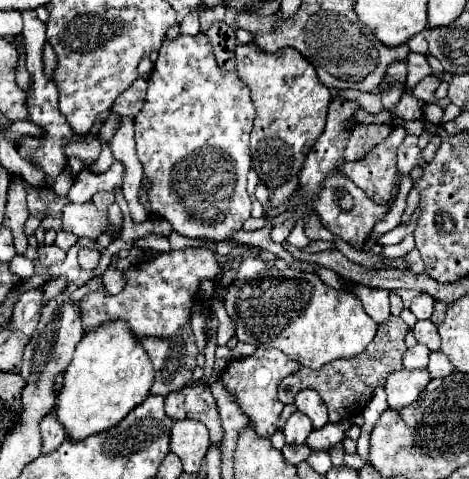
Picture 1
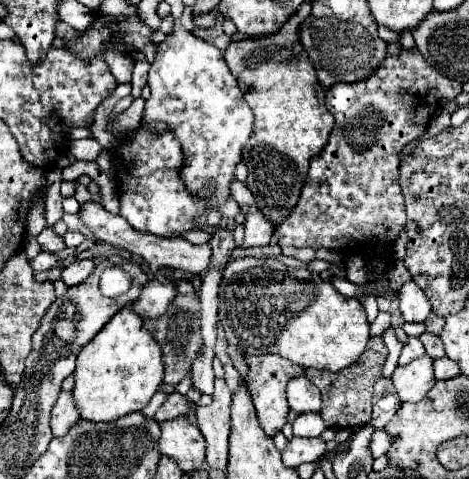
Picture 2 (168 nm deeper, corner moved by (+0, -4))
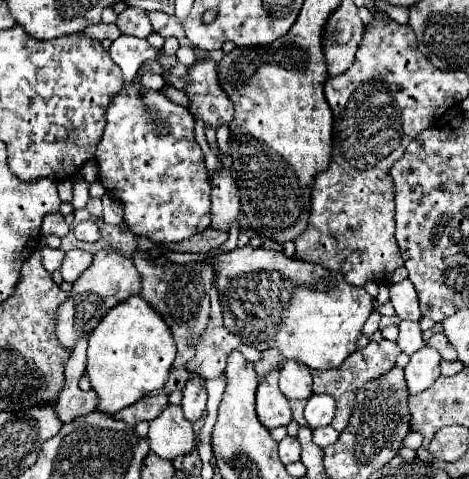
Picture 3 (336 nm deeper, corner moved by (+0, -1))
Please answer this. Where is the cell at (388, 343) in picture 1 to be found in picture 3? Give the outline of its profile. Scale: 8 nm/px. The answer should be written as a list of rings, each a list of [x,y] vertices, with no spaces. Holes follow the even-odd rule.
[[[387,339],[371,341],[365,349],[351,353],[339,367],[327,369],[327,371],[311,371],[311,375],[313,375],[313,393],[327,393],[337,401],[337,411],[335,411],[335,417],[333,417],[333,423],[331,423],[333,429],[343,431],[347,427],[347,421],[349,421],[351,409],[355,405],[355,393],[357,393],[359,385],[367,383],[369,379],[381,377],[381,373],[391,371],[395,367],[395,359],[397,359],[399,353],[401,353],[401,349],[395,341],[387,341]]]

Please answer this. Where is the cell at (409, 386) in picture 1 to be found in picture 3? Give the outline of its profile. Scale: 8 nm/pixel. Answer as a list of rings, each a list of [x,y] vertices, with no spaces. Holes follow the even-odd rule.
[[[427,345],[411,355],[405,367],[405,377],[411,395],[421,393],[435,383],[435,379],[439,377],[439,363],[441,363],[441,355]]]

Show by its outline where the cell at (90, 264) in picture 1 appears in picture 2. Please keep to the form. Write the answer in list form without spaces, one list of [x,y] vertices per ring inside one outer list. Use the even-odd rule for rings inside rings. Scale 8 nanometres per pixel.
[[[79,260],[79,262],[73,262],[71,266],[63,268],[61,280],[67,286],[75,286],[75,284],[85,282],[93,274],[93,270],[95,270],[95,262],[93,260]]]

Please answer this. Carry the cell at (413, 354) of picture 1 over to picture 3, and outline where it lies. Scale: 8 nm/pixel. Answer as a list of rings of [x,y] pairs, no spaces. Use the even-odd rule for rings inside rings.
[[[401,321],[399,323],[397,345],[407,355],[413,355],[415,351],[419,351],[425,345],[423,343],[423,335],[421,335],[421,327],[419,327],[417,321]]]

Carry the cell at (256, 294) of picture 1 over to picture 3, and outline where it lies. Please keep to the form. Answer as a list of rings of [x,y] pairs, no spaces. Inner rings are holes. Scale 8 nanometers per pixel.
[[[245,245],[231,253],[215,255],[205,263],[209,263],[217,275],[217,287],[227,329],[255,349],[277,347],[283,357],[301,361],[309,369],[339,367],[355,351],[355,343],[363,333],[363,325],[373,311],[371,295],[363,287],[349,285],[343,273],[329,271],[321,265],[311,265],[299,259],[289,259],[281,251],[263,247],[253,249],[251,245]]]

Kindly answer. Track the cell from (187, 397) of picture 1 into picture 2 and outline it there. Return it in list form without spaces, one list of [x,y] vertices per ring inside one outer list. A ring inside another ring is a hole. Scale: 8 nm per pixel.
[[[173,392],[173,394],[165,400],[165,404],[157,410],[155,418],[157,418],[157,422],[175,420],[175,418],[179,418],[179,416],[189,416],[191,410],[195,410],[195,404],[191,404],[191,402],[187,400],[187,396],[179,394],[179,392]]]

